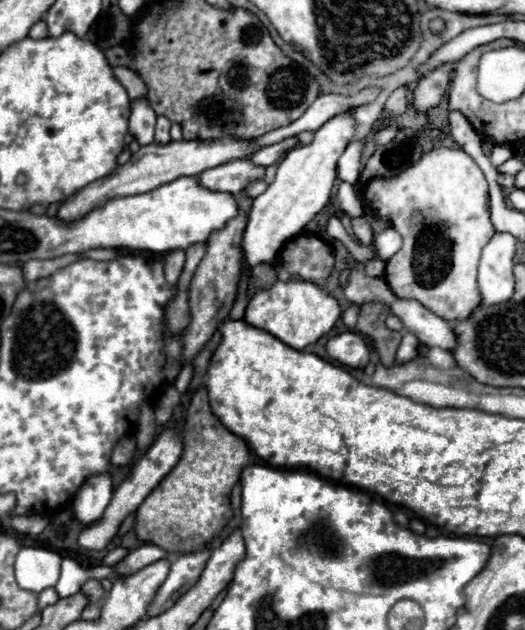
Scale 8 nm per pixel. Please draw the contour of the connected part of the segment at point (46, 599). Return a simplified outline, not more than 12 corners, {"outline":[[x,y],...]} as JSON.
{"outline":[[44,589],[38,595],[38,607],[54,605],[60,597],[54,589]]}

